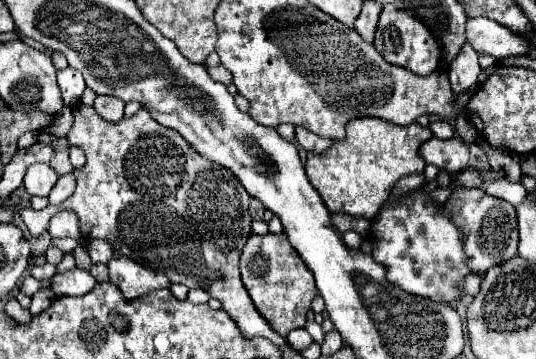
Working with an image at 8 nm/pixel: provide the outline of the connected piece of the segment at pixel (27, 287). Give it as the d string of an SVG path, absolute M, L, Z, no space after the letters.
M27 276L27 278L21 282L19 290L21 290L23 294L27 294L27 296L33 296L33 294L35 294L39 288L43 288L43 286L49 286L49 280L39 282L39 280L35 280L33 276Z

